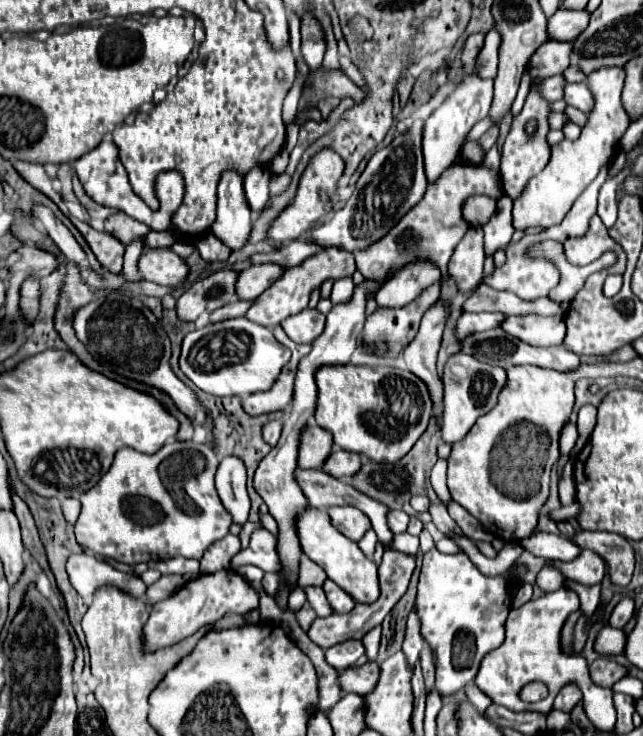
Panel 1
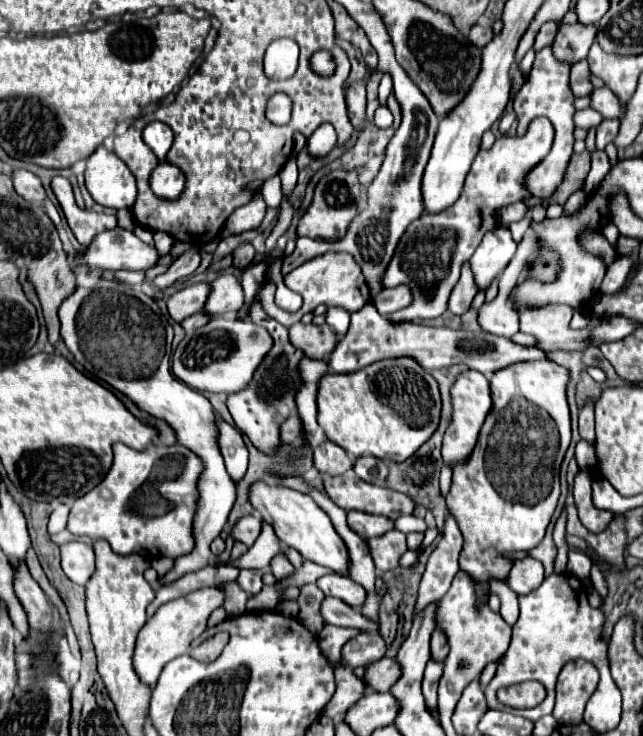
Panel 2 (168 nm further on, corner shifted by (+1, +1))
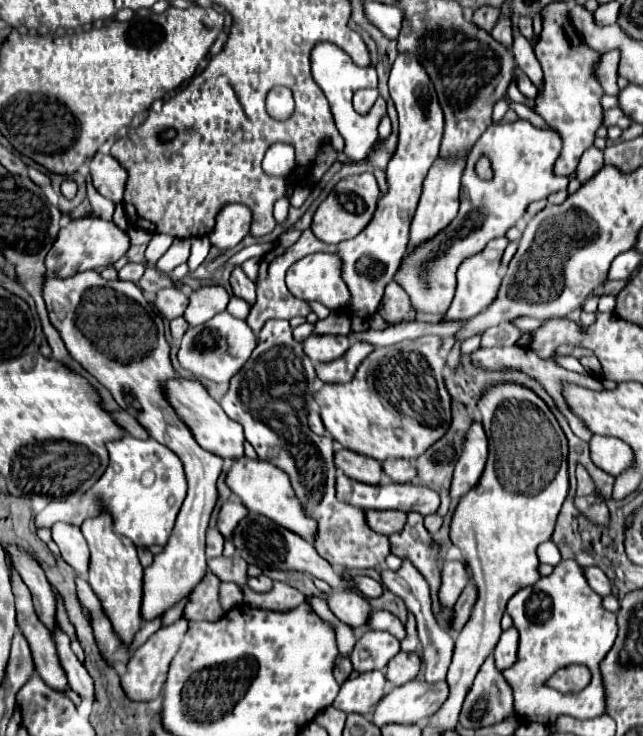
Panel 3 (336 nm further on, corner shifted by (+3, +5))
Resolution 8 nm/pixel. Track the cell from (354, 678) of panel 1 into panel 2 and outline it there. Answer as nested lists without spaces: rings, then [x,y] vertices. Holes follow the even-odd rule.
[[[381,658],[365,670],[365,682],[375,692],[389,692],[399,678],[401,678],[401,666],[395,658]]]

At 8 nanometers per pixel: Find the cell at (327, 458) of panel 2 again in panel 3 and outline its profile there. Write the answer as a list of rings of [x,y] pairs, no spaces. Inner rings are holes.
[[[347,448],[335,452],[335,466],[343,470],[349,478],[365,482],[365,484],[379,484],[381,482],[381,462],[351,452]]]

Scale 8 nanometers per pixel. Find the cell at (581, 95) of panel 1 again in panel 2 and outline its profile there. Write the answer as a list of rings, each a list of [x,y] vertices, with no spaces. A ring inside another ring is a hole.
[[[595,88],[591,94],[591,106],[599,110],[605,118],[619,118],[623,120],[627,106],[609,90],[609,88]]]

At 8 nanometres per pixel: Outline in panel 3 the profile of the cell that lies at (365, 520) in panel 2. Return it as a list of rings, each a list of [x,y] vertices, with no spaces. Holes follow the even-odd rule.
[[[367,510],[365,512],[365,520],[371,526],[371,530],[391,536],[395,532],[399,532],[405,524],[407,514],[401,510]]]

